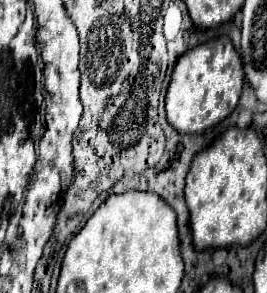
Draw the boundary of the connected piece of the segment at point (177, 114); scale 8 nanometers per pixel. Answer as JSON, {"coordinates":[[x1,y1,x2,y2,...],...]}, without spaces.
{"coordinates":[[228,36,204,42,182,54,172,72,166,94,168,122,184,134,202,134,206,128,220,124,238,104,244,86,244,70,238,52]]}

